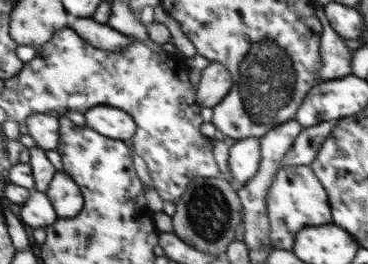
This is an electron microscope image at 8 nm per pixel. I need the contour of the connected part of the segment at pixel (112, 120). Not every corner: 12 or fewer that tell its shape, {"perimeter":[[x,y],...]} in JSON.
{"perimeter":[[94,106],[83,113],[85,126],[120,141],[137,125],[124,110]]}

